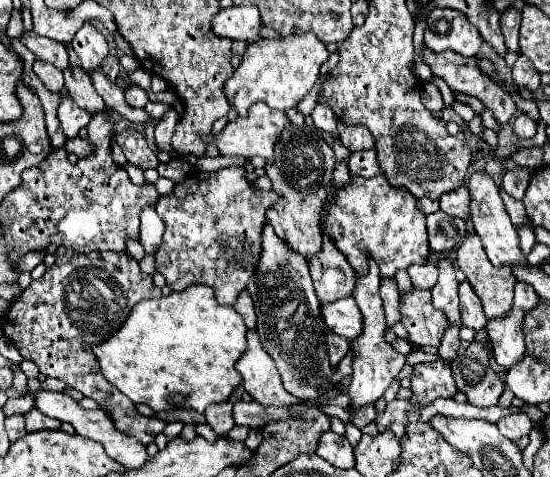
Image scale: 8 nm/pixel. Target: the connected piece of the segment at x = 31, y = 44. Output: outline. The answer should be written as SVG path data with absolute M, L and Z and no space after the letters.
M25 32L21 36L21 42L35 54L35 58L51 62L57 68L67 68L69 58L67 58L67 48L61 42L55 42L51 38L41 38L35 32Z

